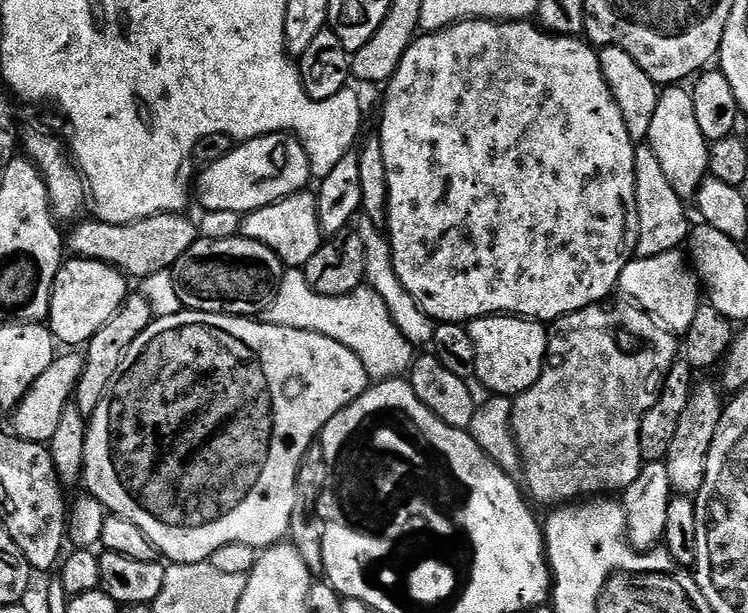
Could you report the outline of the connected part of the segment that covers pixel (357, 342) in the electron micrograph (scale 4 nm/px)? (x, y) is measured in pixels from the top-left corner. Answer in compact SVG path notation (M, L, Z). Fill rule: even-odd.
M300 270L285 271L278 294L274 302L262 313L262 319L266 324L277 324L283 328L297 328L307 332L317 332L326 338L334 338L342 346L346 346L362 362L369 381L395 380L403 377L406 372L406 360L404 364L404 332L392 321L392 312L388 304L369 286L355 288L350 294L341 296L323 296L318 294L308 284L308 279Z

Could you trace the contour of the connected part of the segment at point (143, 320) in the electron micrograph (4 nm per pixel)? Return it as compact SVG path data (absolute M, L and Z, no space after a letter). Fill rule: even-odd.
M129 294L118 314L114 314L114 318L110 318L110 322L106 322L106 326L102 326L102 330L98 330L98 334L94 334L94 338L88 341L83 353L84 369L78 378L74 393L76 408L85 418L91 418L94 414L98 402L102 402L102 394L110 386L114 374L118 374L118 362L122 362L134 338L138 338L138 334L142 334L142 330L146 330L146 326L150 326L153 319L150 302L146 302L143 294Z

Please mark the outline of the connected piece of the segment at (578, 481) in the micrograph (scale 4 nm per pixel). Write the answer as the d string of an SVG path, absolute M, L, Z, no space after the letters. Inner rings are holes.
M623 303L616 304L613 308L604 308L608 306L583 308L574 314L563 316L560 320L555 321L551 325L548 337L548 359L544 365L544 372L538 378L538 382L534 386L530 386L530 390L521 392L519 396L512 400L512 435L516 437L516 445L520 451L523 475L528 475L526 492L533 501L536 499L540 504L552 504L548 506L567 506L573 502L583 501L585 498L600 498L605 494L623 493L624 489L630 486L630 482L634 482L634 478L638 478L642 467L640 447L638 446L640 423L646 414L646 410L650 410L650 406L654 406L654 402L658 402L660 389L664 387L664 380L667 378L673 364L677 363L678 340L673 333L669 332L667 328L663 328L647 312L633 306L631 303ZM619 336L629 336L636 343L636 349L631 352L630 349L623 348L616 341Z

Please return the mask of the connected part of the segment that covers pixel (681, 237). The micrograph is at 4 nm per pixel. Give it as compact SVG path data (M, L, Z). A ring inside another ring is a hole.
M637 147L634 176L640 223L635 255L639 258L658 258L667 252L683 249L688 243L688 236L694 224L693 221L688 221L685 197L680 196L674 190L674 186L670 186L670 178L666 178L666 170L662 170L662 162L658 160L658 154L654 154L652 148Z

